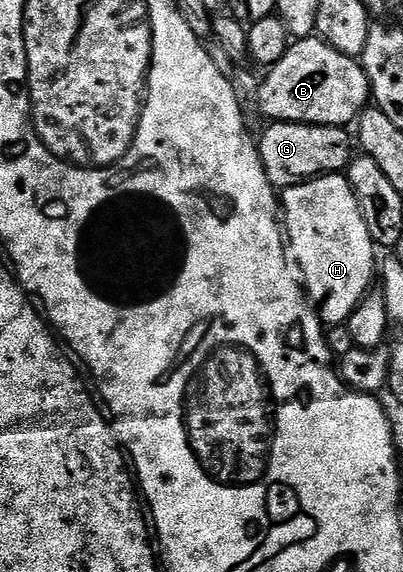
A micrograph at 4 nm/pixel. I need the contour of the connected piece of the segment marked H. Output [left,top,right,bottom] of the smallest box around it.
[282,173,378,327]

